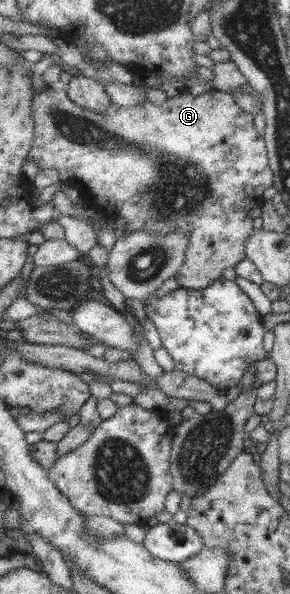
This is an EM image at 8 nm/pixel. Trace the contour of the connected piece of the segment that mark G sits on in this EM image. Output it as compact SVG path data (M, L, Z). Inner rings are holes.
M43 87L39 93L32 91L30 106L30 115L34 126L33 140L24 163L33 163L41 169L53 169L58 173L58 180L67 182L69 185L76 187L84 200L83 208L90 211L97 211L103 214L104 219L116 219L121 217L125 224L125 232L134 231L151 231L165 235L169 231L177 231L187 235L189 244L185 248L185 260L183 267L173 274L173 279L177 281L179 287L183 289L201 289L207 287L212 281L221 278L221 271L226 267L235 267L237 262L245 258L245 241L253 233L251 226L252 218L247 216L247 212L253 208L259 208L264 203L263 192L272 187L272 173L268 166L268 157L265 151L265 145L262 137L253 127L253 116L245 114L234 101L234 95L229 92L209 90L201 95L190 95L185 89L180 91L175 97L167 97L160 105L155 105L144 99L143 103L137 103L128 109L117 107L114 104L109 105L104 113L94 113L88 109L82 109L74 105L68 98L63 87L55 88Z

